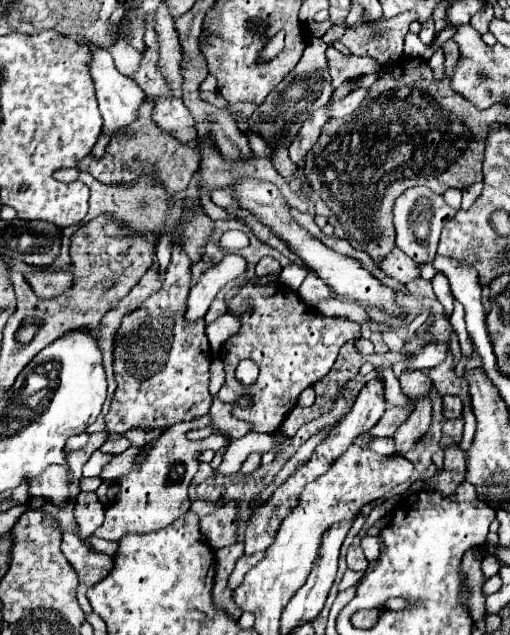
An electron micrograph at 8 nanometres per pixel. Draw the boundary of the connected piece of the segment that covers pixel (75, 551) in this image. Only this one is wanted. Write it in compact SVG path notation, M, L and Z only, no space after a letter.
M63 531L63 541L61 541L61 551L67 557L67 561L71 563L71 567L77 571L79 575L79 587L77 587L77 599L79 605L83 609L83 613L87 613L87 597L85 591L89 587L93 587L95 583L99 583L105 575L109 575L111 567L113 567L113 557L103 555L103 553L95 553L87 547L87 543L83 543L75 533L71 531Z

